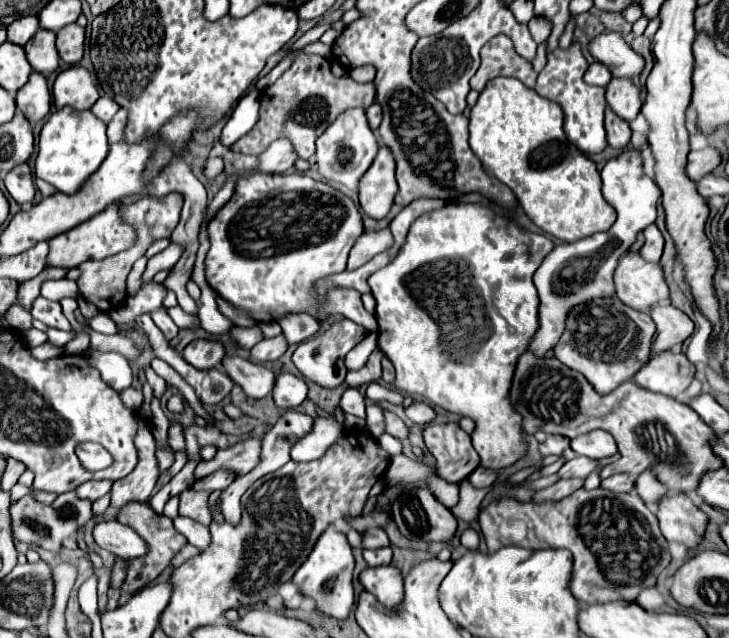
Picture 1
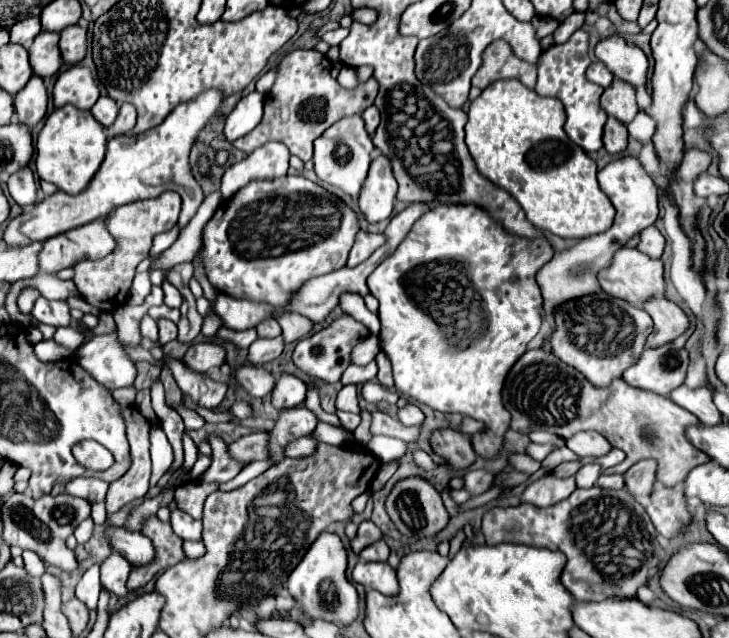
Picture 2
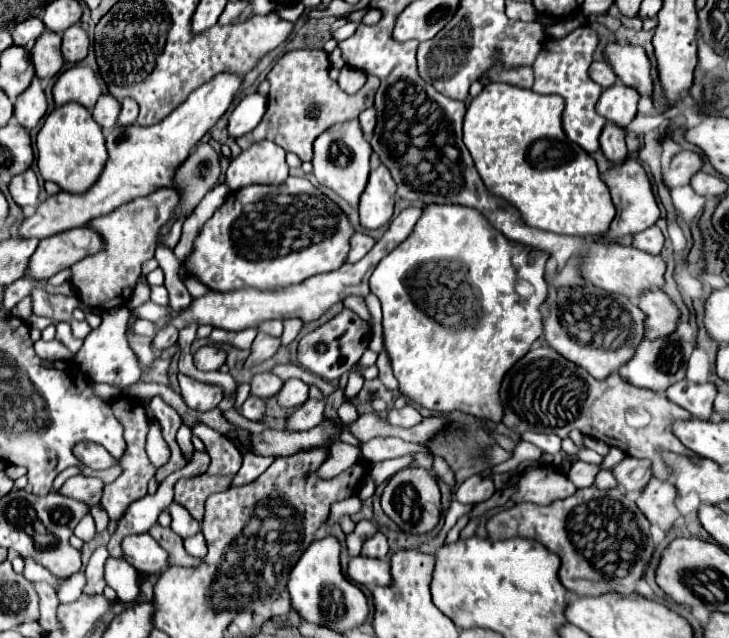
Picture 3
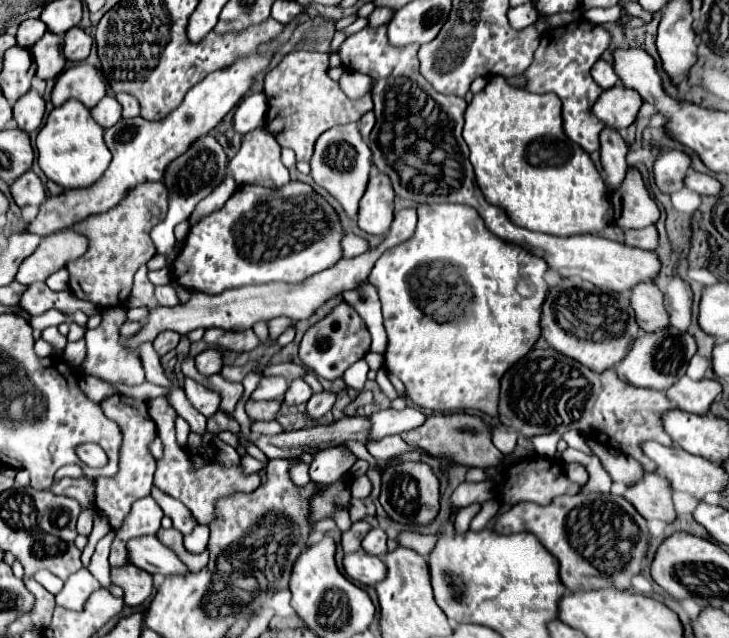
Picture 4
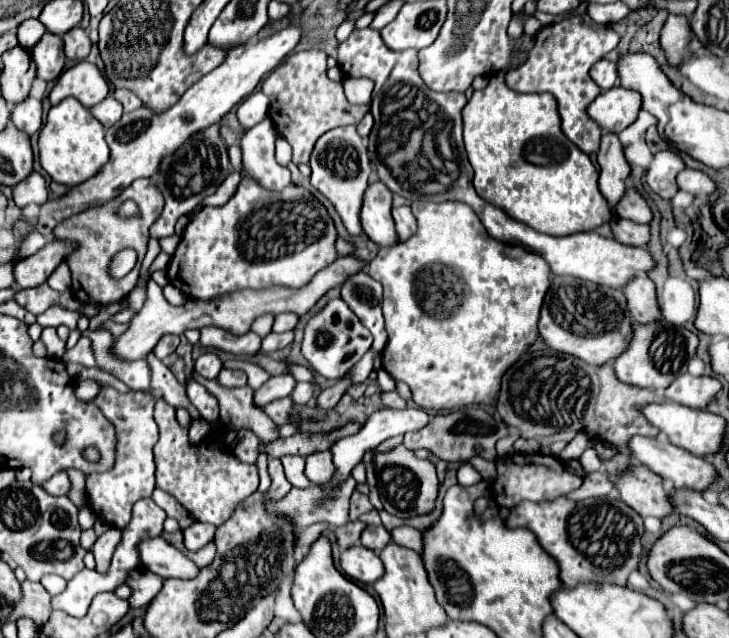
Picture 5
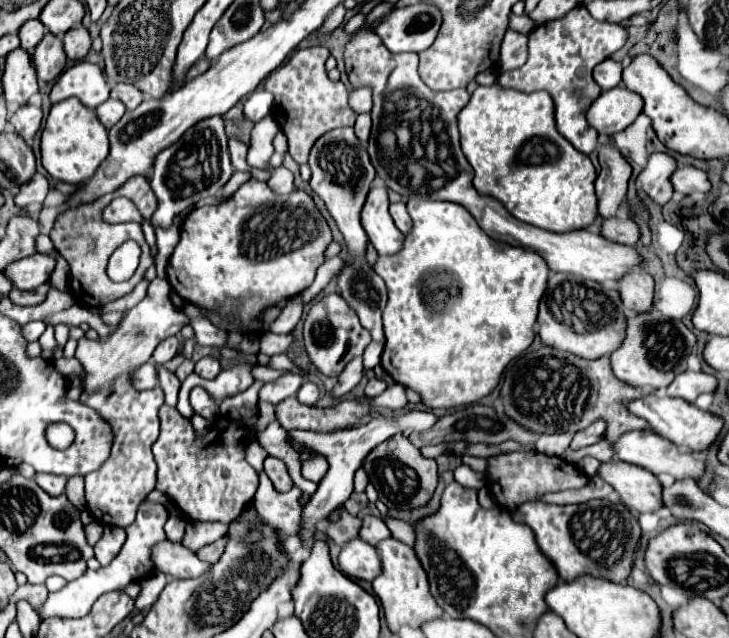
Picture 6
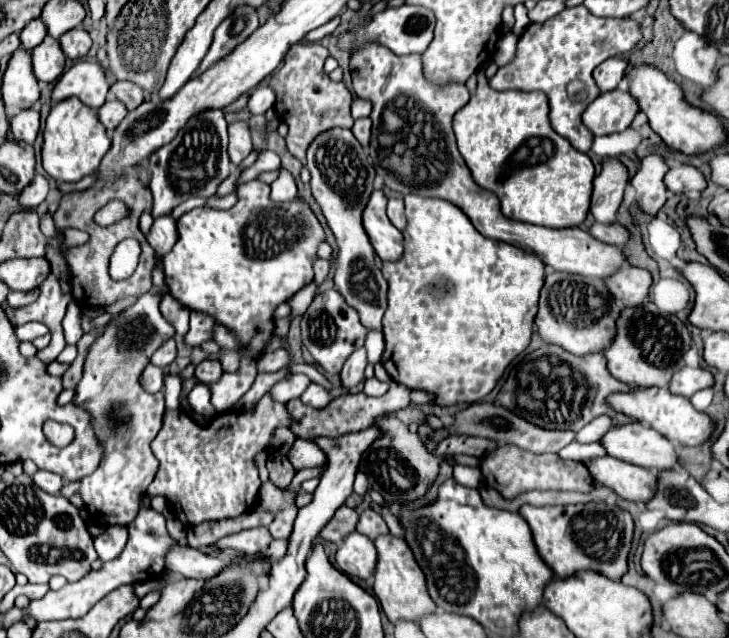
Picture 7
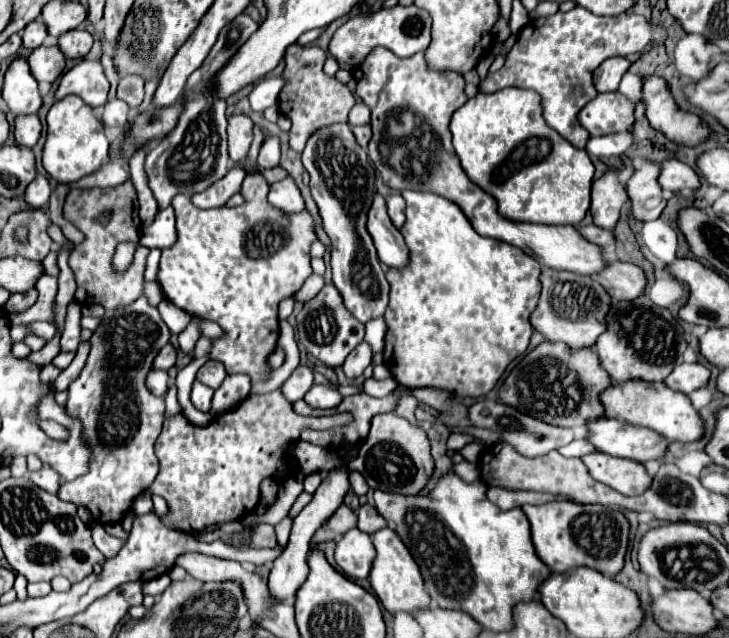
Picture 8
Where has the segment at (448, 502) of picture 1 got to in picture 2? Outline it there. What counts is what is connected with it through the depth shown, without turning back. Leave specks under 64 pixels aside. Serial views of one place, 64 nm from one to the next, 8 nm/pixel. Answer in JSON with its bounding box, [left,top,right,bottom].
[452,470,494,504]

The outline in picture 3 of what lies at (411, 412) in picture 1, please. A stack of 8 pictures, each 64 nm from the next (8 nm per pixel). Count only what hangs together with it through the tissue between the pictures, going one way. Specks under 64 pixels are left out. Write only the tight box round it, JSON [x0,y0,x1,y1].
[384,404,422,428]

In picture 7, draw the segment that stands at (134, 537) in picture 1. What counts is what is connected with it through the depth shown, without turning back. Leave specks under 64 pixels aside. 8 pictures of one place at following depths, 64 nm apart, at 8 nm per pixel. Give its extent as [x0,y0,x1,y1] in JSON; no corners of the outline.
[168,548,232,580]

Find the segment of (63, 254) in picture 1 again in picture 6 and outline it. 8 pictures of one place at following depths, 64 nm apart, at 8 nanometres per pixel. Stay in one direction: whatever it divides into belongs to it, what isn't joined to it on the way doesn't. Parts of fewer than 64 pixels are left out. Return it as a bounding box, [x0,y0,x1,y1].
[4,254,54,290]

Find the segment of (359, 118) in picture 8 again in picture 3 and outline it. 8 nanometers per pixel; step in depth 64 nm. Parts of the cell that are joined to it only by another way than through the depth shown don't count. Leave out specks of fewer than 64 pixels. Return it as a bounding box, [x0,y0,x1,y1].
[338,66,366,94]

